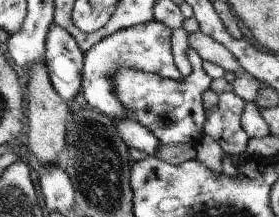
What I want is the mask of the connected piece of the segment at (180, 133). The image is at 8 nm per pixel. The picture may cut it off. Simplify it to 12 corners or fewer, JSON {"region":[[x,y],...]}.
{"region":[[190,46],[181,81],[131,67],[112,78],[121,105],[162,145],[196,145],[210,69]]}

